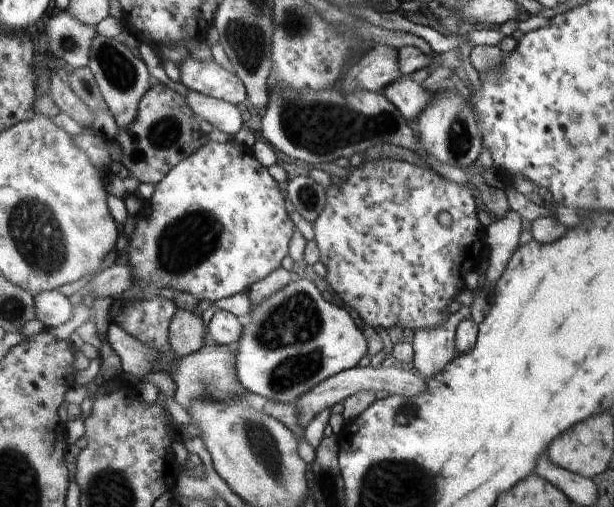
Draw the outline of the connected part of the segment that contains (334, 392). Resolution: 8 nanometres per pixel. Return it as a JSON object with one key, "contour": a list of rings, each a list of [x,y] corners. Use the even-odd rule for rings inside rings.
{"contour":[[[357,365],[357,367],[341,371],[337,375],[325,379],[325,381],[313,387],[313,389],[309,389],[303,397],[297,399],[296,403],[297,407],[299,407],[297,419],[299,419],[299,425],[303,429],[306,429],[315,415],[319,415],[325,409],[332,409],[335,404],[343,402],[357,391],[373,391],[373,393],[386,391],[389,395],[398,394],[399,396],[413,397],[413,395],[421,395],[425,391],[425,378],[421,379],[419,375],[415,375],[415,373],[402,368],[373,368],[372,365],[368,365],[367,367],[359,367]]]}

